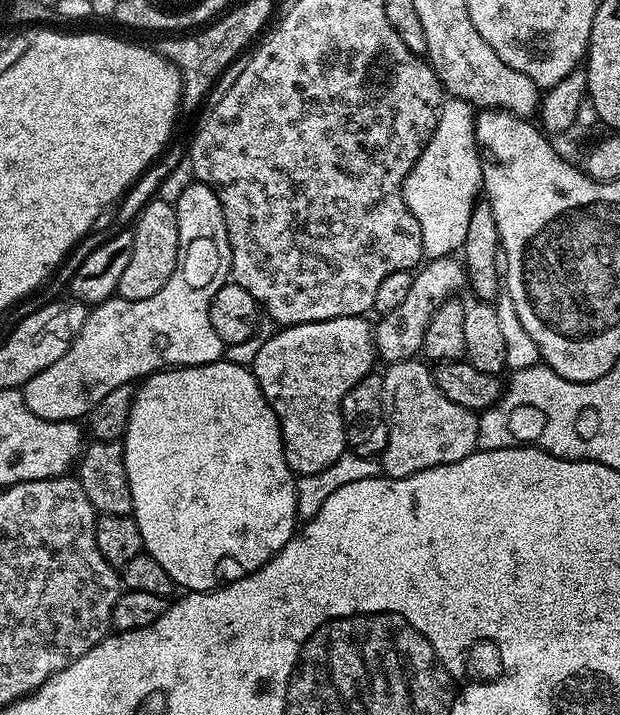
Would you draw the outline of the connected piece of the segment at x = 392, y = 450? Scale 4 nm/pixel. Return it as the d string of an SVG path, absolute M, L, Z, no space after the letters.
M423 359L398 360L383 369L384 411L388 417L388 441L382 453L382 472L392 479L406 478L434 466L458 462L477 451L476 439L480 433L480 417L469 408L450 402L442 390L438 390L433 369Z

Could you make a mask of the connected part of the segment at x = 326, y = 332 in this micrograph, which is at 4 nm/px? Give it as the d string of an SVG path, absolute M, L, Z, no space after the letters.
M347 316L322 322L289 324L276 330L280 332L274 333L269 340L259 341L260 349L258 354L254 354L250 371L254 374L266 402L270 402L270 406L276 411L286 462L297 477L326 470L326 466L330 466L346 451L344 419L340 413L342 398L346 398L350 386L373 375L375 368L372 367L378 364L374 328L366 321L364 316Z

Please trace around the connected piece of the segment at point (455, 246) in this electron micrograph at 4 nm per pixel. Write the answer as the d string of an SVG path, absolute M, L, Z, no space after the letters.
M455 98L445 99L430 142L404 180L404 201L410 206L410 214L418 218L418 226L422 226L425 257L452 256L463 249L472 206L481 195L483 183L473 105Z

